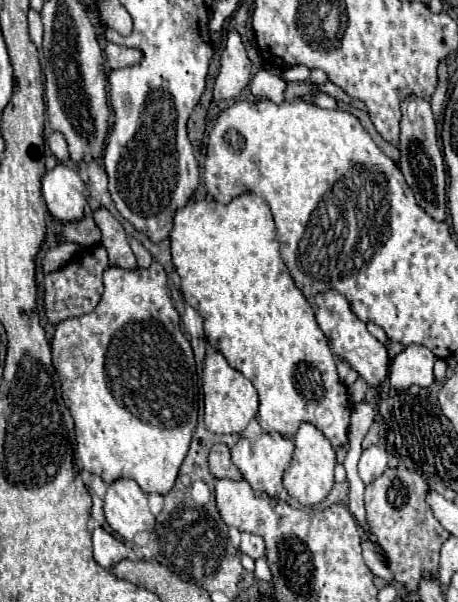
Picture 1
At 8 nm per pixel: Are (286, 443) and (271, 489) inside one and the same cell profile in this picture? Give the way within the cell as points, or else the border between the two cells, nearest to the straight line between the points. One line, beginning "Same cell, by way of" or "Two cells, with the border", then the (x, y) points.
Same cell, by way of (281, 466)

